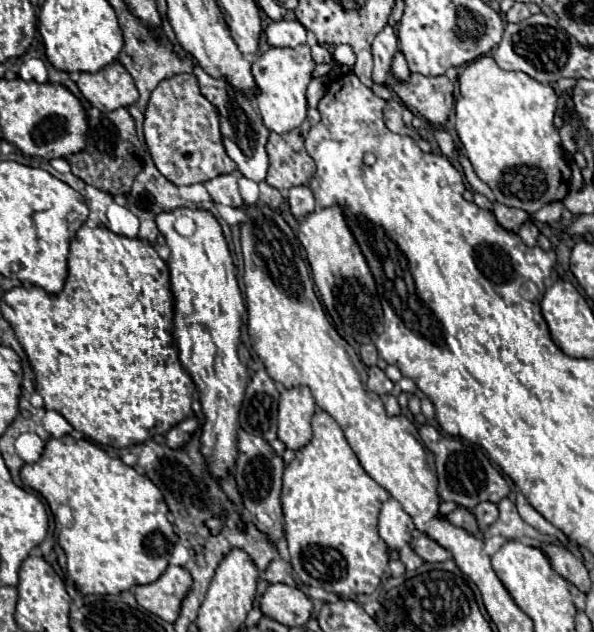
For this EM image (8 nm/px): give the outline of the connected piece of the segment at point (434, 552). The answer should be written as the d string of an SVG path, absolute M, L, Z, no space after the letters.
M419 535L419 537L413 537L411 539L411 549L415 549L415 553L429 561L429 563L441 563L441 561L447 561L451 555L449 551L445 551L443 547L439 547L435 541L431 541L427 535Z

